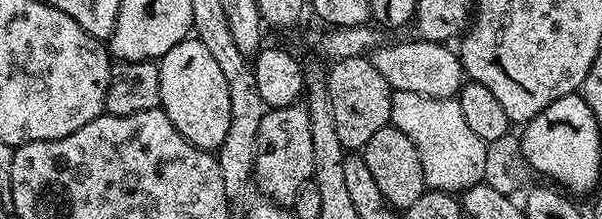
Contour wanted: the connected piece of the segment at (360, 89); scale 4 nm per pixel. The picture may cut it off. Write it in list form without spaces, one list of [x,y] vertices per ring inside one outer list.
[[[358,55],[336,59],[327,71],[327,92],[333,105],[333,121],[337,121],[337,137],[348,152],[358,152],[377,133],[391,123],[392,89],[377,73],[370,58]]]

